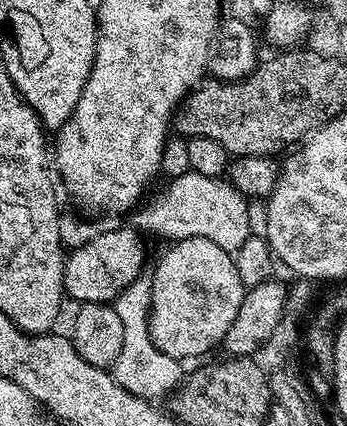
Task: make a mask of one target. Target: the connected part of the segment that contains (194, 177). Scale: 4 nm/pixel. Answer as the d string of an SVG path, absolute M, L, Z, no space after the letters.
M184 170L151 203L147 203L130 214L130 226L138 232L153 233L173 243L199 236L234 253L253 233L248 198L232 182L219 177L204 177L198 171Z

